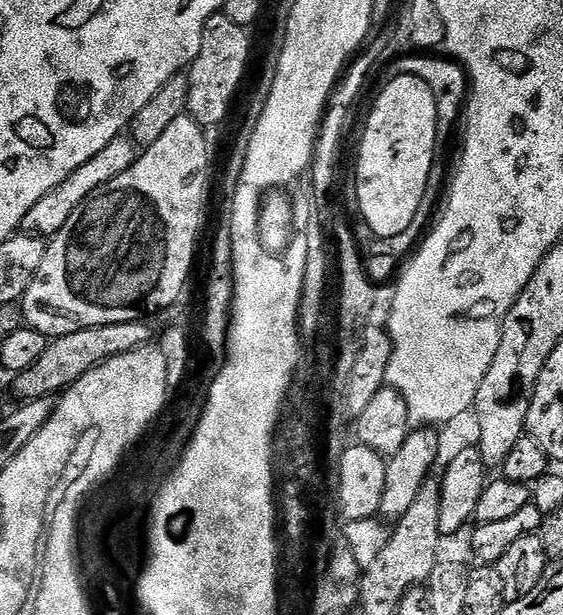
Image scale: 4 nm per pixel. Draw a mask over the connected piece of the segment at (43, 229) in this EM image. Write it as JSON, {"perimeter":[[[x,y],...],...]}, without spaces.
{"perimeter":[[[119,137],[113,139],[108,145],[104,145],[104,149],[100,149],[100,153],[96,153],[96,157],[92,157],[92,161],[80,165],[76,169],[76,173],[72,173],[47,195],[40,197],[40,201],[36,201],[36,205],[32,205],[32,209],[28,209],[22,227],[35,235],[52,237],[57,231],[64,229],[68,217],[72,217],[72,213],[92,192],[100,189],[108,181],[112,181],[112,177],[118,177],[120,173],[124,173],[124,169],[132,166],[139,154],[140,148],[133,138]]]}

